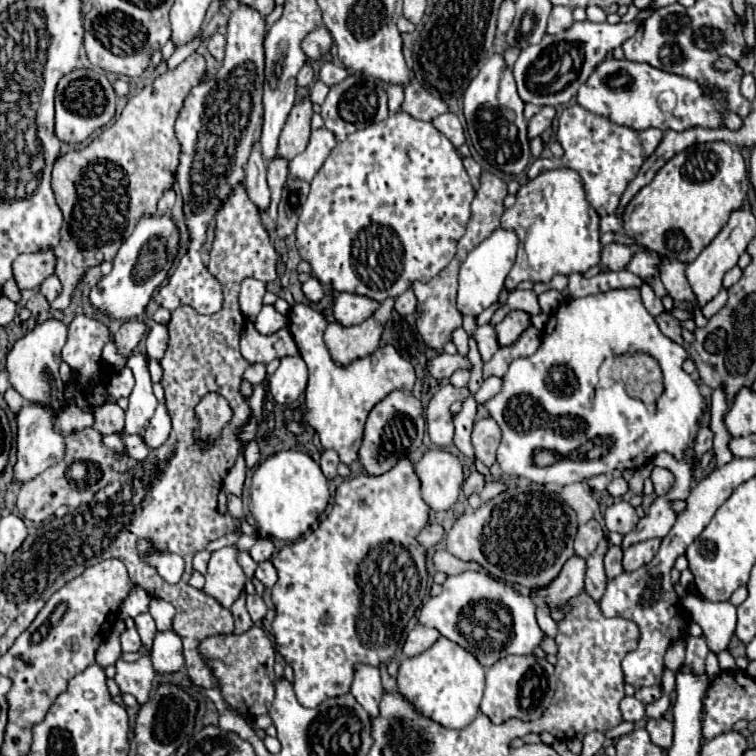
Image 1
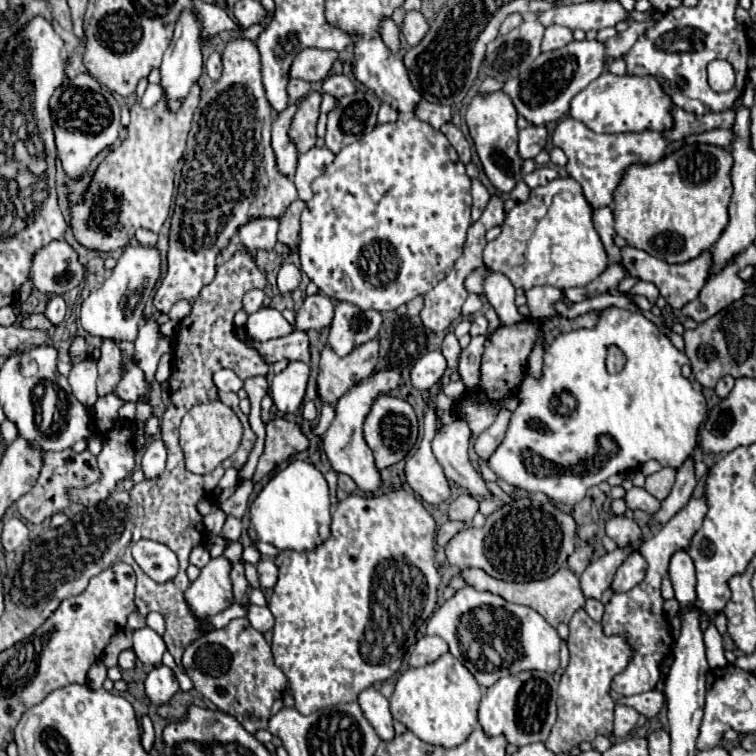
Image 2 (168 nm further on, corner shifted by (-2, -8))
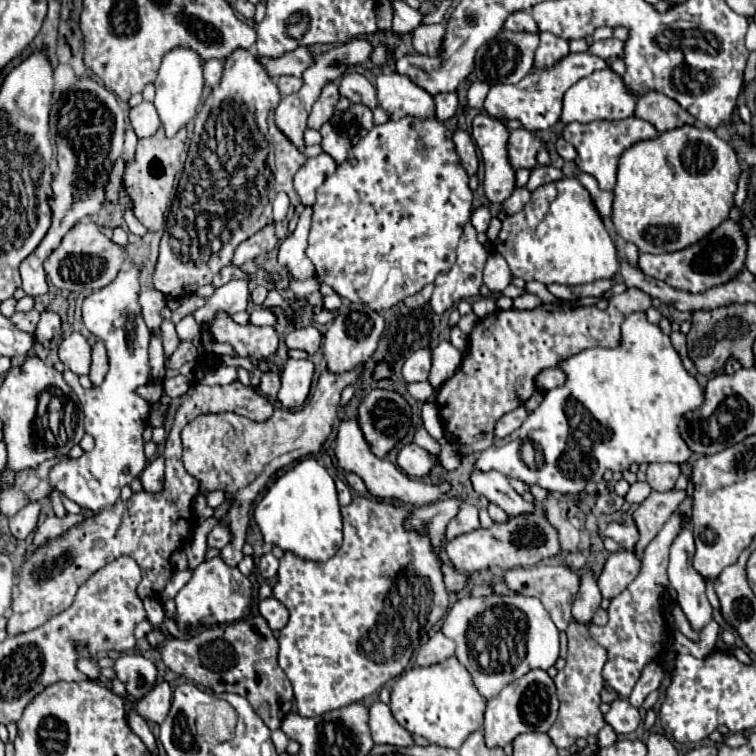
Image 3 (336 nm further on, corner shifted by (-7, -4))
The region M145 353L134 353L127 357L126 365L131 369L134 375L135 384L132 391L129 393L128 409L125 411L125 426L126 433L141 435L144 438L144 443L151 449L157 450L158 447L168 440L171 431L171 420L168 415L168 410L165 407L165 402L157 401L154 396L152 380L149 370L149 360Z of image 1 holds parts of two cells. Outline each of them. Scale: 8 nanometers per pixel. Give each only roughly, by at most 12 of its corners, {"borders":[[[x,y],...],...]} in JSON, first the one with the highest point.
{"borders":[[[145,353],[127,357],[135,384],[125,411],[126,433],[143,436],[159,405]],[[160,402],[147,424],[144,443],[151,449],[168,440],[171,420]]]}

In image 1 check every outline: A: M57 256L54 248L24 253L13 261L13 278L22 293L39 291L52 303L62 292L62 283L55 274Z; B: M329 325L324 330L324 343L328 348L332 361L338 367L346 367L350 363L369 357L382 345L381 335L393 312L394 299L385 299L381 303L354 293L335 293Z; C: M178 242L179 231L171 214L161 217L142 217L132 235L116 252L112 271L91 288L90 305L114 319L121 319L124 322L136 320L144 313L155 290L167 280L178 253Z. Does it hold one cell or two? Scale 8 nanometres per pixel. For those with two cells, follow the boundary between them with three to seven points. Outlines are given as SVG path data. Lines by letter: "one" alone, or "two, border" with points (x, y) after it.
A: two, border (55, 274), (47, 277), (37, 289)
B: two, border (380, 303), (376, 310), (360, 324), (343, 326), (337, 321), (331, 320)
C: one

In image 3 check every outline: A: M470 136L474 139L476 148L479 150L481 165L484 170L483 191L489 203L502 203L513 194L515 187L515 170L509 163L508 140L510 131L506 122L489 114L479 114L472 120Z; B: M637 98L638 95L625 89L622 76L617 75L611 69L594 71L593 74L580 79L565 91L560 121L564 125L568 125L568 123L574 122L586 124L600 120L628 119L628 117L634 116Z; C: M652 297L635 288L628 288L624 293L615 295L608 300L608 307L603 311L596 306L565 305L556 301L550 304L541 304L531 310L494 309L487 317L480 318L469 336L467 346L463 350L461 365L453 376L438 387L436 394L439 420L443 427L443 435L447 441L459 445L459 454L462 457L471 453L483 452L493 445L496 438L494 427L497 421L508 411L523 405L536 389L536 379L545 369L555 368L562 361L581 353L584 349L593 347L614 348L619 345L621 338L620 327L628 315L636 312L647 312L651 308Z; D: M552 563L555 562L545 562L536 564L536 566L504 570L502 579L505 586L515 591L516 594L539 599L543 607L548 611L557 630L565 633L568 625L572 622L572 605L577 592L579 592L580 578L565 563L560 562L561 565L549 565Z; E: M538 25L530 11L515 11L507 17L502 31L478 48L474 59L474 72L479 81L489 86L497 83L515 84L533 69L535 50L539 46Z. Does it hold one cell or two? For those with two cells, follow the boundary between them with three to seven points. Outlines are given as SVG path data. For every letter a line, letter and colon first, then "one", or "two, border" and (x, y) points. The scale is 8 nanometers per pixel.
A: one
B: one
C: one
D: one
E: two, border (502, 30), (527, 31), (538, 34)

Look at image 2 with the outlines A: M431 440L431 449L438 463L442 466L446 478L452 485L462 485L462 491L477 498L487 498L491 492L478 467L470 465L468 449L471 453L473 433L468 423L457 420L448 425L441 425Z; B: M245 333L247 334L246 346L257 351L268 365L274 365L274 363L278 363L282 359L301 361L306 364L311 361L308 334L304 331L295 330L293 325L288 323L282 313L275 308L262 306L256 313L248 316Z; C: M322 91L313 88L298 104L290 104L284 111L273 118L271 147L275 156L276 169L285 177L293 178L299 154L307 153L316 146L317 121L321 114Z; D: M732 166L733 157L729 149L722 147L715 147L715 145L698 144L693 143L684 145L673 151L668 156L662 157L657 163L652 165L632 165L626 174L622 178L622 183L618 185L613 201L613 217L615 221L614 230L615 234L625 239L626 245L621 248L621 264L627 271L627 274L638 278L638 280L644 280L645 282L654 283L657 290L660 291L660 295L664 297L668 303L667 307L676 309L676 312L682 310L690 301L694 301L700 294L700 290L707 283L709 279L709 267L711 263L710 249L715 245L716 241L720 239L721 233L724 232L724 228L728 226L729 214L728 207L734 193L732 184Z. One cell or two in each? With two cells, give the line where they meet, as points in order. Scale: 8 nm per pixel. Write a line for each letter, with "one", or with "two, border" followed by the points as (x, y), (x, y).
A: one
B: two, border (294, 330), (288, 334), (263, 341), (256, 340), (249, 335), (247, 336)
C: two, border (297, 104), (288, 127), (287, 135), (299, 153)
D: two, border (628, 245), (645, 250), (657, 258), (670, 263), (685, 262), (708, 250)

